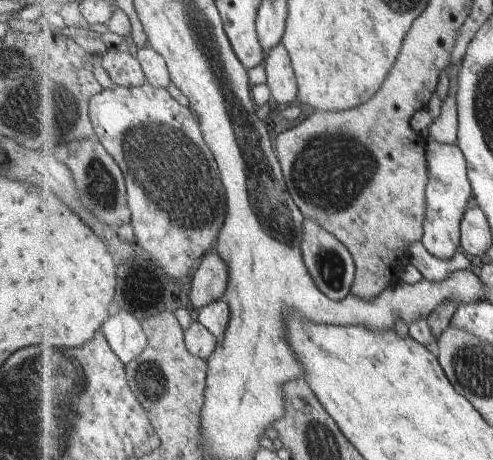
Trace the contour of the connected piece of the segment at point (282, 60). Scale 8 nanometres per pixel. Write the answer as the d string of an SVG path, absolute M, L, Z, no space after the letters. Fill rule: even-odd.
M283 43L274 46L268 52L264 66L273 100L283 106L295 105L299 87L288 48Z

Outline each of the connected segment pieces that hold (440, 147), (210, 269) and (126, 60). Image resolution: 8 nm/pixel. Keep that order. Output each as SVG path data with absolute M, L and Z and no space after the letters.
M429 139L426 144L428 162L427 214L422 243L433 256L452 259L462 244L462 222L468 212L474 190L468 177L468 160L458 144L443 144Z
M217 252L204 256L191 282L188 307L205 308L226 294L229 271Z
M110 47L102 56L105 70L111 74L113 82L125 86L143 86L148 82L141 61L129 51L121 52Z

